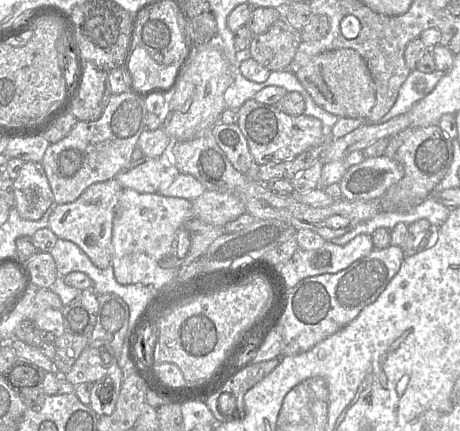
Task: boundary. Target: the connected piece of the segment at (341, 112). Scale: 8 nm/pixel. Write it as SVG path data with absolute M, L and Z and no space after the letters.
M340 48L321 53L296 75L317 105L339 118L367 120L376 104L376 85L366 61L356 50Z

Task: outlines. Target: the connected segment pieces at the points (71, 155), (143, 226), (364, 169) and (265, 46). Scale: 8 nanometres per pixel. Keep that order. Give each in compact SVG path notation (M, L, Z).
M129 93L112 94L109 102L95 121L78 121L69 134L60 141L50 144L42 159L42 166L46 173L56 205L72 203L92 184L113 179L116 174L127 167L132 160L132 152L137 146L141 133L146 129L148 110L145 100Z
M124 188L115 207L112 227L112 267L117 282L122 285L141 283L157 291L176 278L178 269L162 268L159 260L163 257L185 258L190 247L185 222L192 217L190 200Z
M383 155L349 167L339 184L346 200L379 200L403 176L403 166Z
M279 18L265 33L255 35L249 46L251 57L269 71L289 70L302 43L301 31Z

